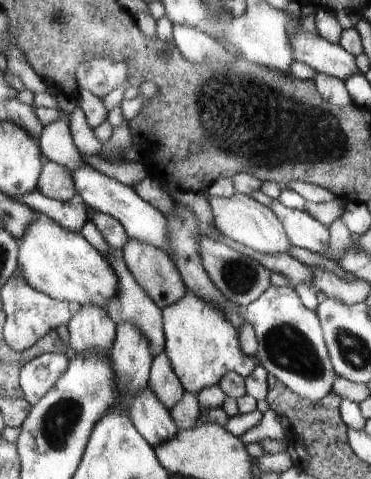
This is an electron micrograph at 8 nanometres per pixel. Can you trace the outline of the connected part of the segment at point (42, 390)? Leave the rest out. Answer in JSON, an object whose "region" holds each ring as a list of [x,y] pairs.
{"region":[[[46,353],[26,364],[21,372],[25,398],[35,407],[60,382],[70,366],[66,353]]]}

